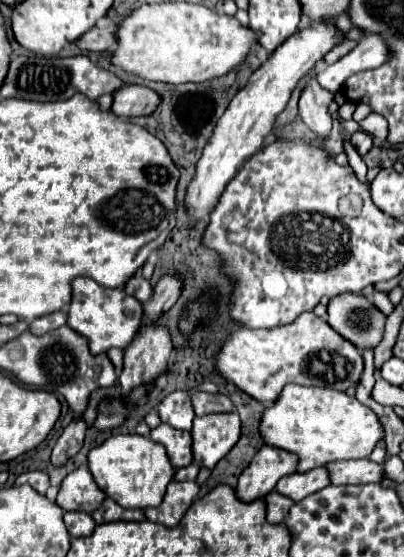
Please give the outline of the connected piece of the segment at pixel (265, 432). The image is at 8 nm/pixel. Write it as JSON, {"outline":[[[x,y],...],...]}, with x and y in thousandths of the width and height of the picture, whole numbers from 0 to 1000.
{"outline":[[[710,689],[700,697],[691,718],[651,740],[641,772],[666,801],[740,819],[740,847],[809,837],[814,829],[913,822],[938,790],[953,786],[938,747],[884,715],[819,697],[740,689]]]}

